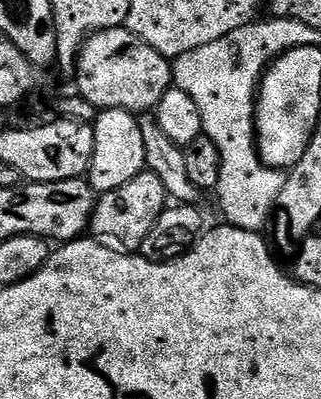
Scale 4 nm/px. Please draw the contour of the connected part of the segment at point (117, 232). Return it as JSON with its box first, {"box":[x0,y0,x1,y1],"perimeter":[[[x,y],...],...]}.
{"box":[89,169,169,252],"perimeter":[[[144,169],[142,174],[133,176],[129,184],[121,184],[121,188],[98,195],[89,230],[96,239],[110,240],[112,243],[120,242],[115,244],[135,252],[142,247],[145,236],[153,232],[153,224],[157,224],[157,220],[168,206],[169,199],[165,192],[165,184],[161,184],[159,177],[153,176],[151,170]]]}

